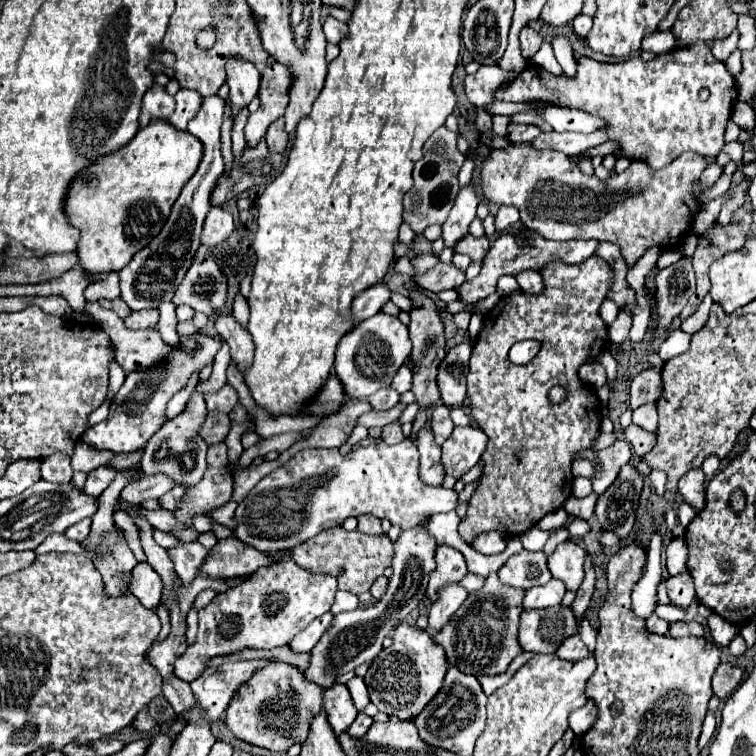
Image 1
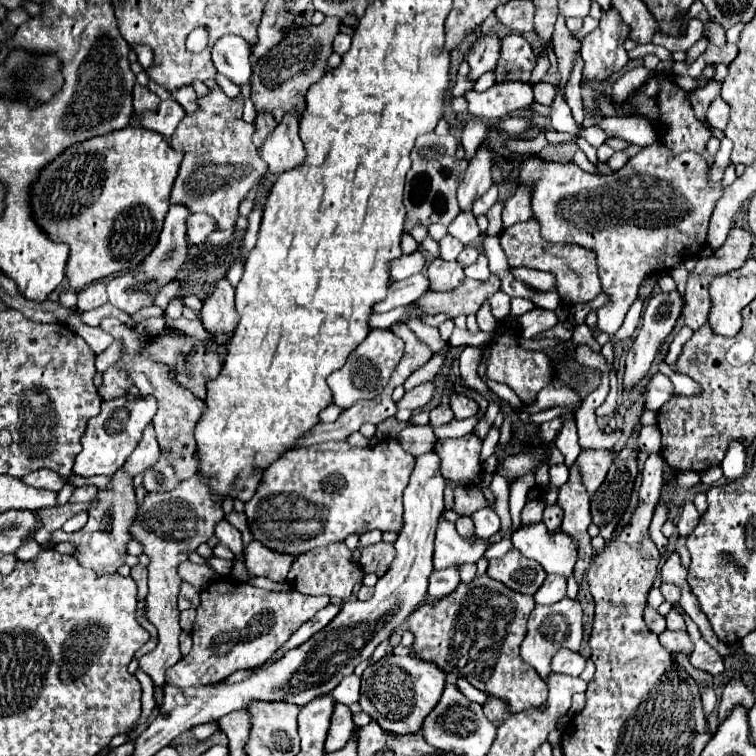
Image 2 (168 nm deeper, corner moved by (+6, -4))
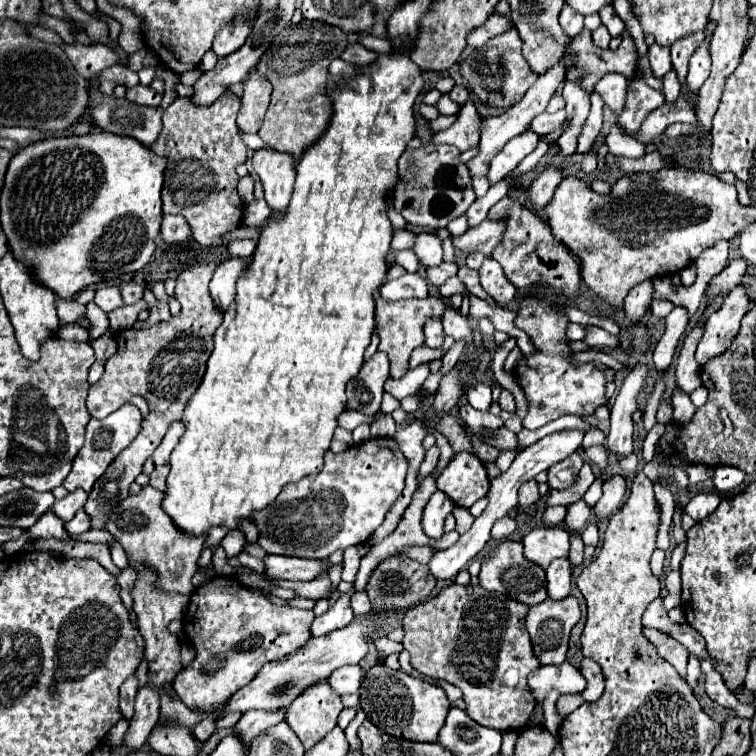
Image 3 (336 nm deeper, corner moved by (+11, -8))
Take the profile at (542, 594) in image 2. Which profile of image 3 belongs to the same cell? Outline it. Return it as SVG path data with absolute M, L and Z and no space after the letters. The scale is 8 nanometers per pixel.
M569 557L553 559L551 565L547 567L547 591L551 599L561 599L569 595L571 587L571 561Z

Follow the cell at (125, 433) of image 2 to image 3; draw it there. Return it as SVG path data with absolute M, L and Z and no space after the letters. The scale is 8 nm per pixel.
M127 403L123 407L119 407L115 413L111 413L109 417L97 421L91 419L87 423L87 435L85 435L85 445L81 447L81 451L77 453L77 459L73 459L73 467L71 473L67 475L63 487L67 491L75 491L75 489L83 489L85 493L89 493L93 489L93 483L105 473L105 467L109 467L109 463L137 437L137 431L141 429L141 411L133 405Z

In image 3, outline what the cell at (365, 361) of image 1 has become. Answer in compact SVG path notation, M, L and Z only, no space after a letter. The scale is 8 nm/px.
M375 353L363 363L359 375L347 387L347 409L375 415L383 399L383 385L389 379L389 359L385 353Z

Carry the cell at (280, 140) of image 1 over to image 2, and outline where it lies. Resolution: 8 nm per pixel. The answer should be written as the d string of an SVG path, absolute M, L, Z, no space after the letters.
M258 115L254 125L256 125L254 145L256 145L256 147L262 147L262 145L264 145L264 141L266 141L266 137L270 135L270 131L274 131L274 127L276 127L278 123L274 121L274 117L272 117L272 115Z

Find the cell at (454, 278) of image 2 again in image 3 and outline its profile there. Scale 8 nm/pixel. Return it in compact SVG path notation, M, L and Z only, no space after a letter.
M443 261L441 265L435 265L435 267L427 267L427 279L435 285L435 287L439 287L445 279L449 279L449 277L453 277L453 275L457 275L457 263L447 263L447 261Z

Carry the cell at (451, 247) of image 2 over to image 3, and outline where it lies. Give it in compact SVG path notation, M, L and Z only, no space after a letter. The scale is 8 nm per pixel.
M417 235L413 253L419 257L419 261L425 267L433 267L443 261L443 249L441 249L441 239L435 235Z

